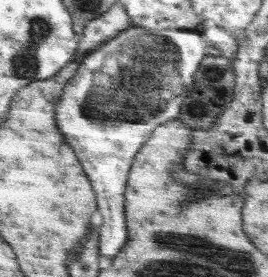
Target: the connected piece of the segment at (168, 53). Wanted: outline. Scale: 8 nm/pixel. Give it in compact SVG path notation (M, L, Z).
M131 26L127 31L121 31L114 36L107 44L104 43L93 52L86 54L77 64L79 67L76 76L71 78L62 92L57 102L58 128L73 148L77 146L75 154L79 156L79 160L83 160L83 168L87 168L87 176L91 176L95 192L99 192L101 216L97 214L97 220L99 220L100 234L98 251L101 256L112 259L129 240L125 195L134 160L159 125L177 119L181 113L183 99L193 90L193 75L205 57L207 57L205 37L197 34L197 30L152 31Z

